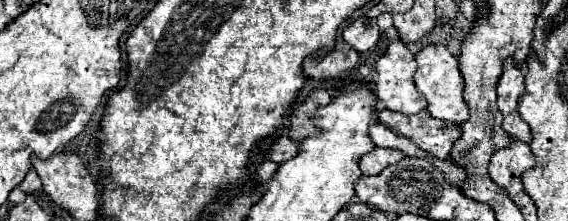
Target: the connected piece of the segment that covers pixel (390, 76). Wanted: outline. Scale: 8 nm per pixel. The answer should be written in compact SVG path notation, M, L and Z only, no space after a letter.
M396 28L386 30L386 38L388 38L388 50L384 56L378 58L376 62L376 96L384 102L384 106L392 112L402 112L402 114L418 114L422 110L426 110L426 100L422 100L422 96L418 94L416 86L414 86L414 72L416 72L416 62L414 62L414 54L402 44L400 36L394 32Z

